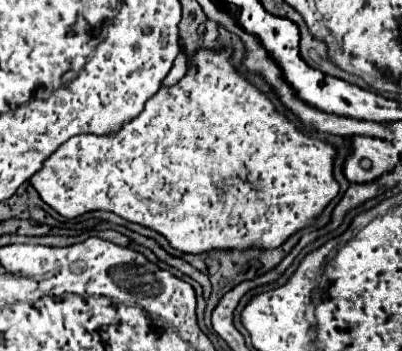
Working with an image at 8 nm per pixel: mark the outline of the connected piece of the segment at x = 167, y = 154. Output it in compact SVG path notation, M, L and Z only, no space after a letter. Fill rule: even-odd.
M199 48L189 60L187 74L177 84L173 84L169 88L161 86L159 92L153 98L147 100L145 110L137 118L127 122L117 132L111 132L111 134L105 134L105 136L83 134L83 136L69 138L63 146L59 146L59 150L55 150L55 154L51 154L43 162L43 166L29 178L29 182L37 190L41 200L47 206L51 206L55 212L59 212L63 218L71 220L71 218L77 218L85 212L93 212L93 210L113 212L113 214L117 214L117 216L121 216L129 222L141 224L145 228L151 228L155 232L163 234L167 238L167 242L171 244L171 248L175 248L183 254L205 254L205 252L211 252L211 250L249 250L249 248L273 250L273 248L279 248L295 232L311 226L321 216L325 206L339 194L339 184L333 178L335 156L337 156L337 148L333 144L323 142L319 138L313 138L313 136L305 134L303 130L299 130L287 116L277 112L275 104L253 82L249 82L243 74L237 72L237 68L231 64L231 48L223 48L223 50ZM249 178L259 180L261 192L255 192L251 188L251 184L247 182ZM225 182L231 184L231 188L227 192L221 192L221 190L215 188L215 186L221 186Z

